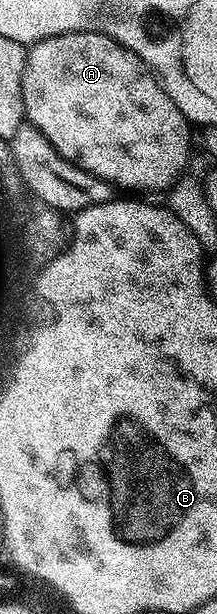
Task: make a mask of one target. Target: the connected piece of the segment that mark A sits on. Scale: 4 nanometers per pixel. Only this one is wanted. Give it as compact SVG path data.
M67 32L66 34L51 36L31 45L27 49L24 69L22 70L22 102L24 103L27 123L35 126L50 142L50 146L54 146L54 150L58 150L58 154L62 154L62 158L66 158L71 164L78 165L82 170L86 170L98 178L107 180L117 189L163 188L163 190L168 190L181 176L185 175L187 168L184 167L188 164L188 151L191 150L192 144L194 148L194 132L187 118L182 114L182 110L178 110L178 106L174 106L174 102L170 102L170 94L166 94L166 90L160 85L159 79L148 65L142 63L138 54L126 50L126 46L114 42L114 38L110 38L106 34Z

